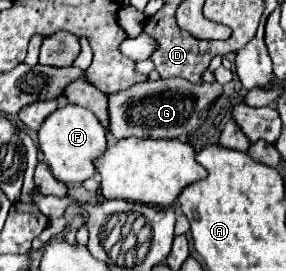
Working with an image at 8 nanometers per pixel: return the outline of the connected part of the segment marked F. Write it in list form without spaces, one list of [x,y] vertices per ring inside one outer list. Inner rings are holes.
[[[70,103],[56,109],[38,131],[38,147],[42,149],[52,175],[62,183],[84,183],[90,179],[96,173],[94,161],[104,155],[106,143],[106,129],[94,113]]]

